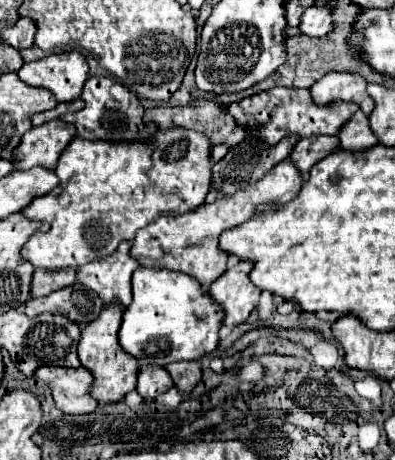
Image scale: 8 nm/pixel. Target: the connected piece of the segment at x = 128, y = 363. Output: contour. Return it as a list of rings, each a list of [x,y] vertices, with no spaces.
[[[118,301],[108,303],[104,311],[82,329],[82,341],[78,345],[78,357],[82,365],[94,375],[94,385],[90,393],[100,403],[114,403],[124,399],[126,393],[136,389],[136,373],[138,373],[138,359],[128,355],[118,341],[118,329],[122,321],[124,307],[120,307]]]

